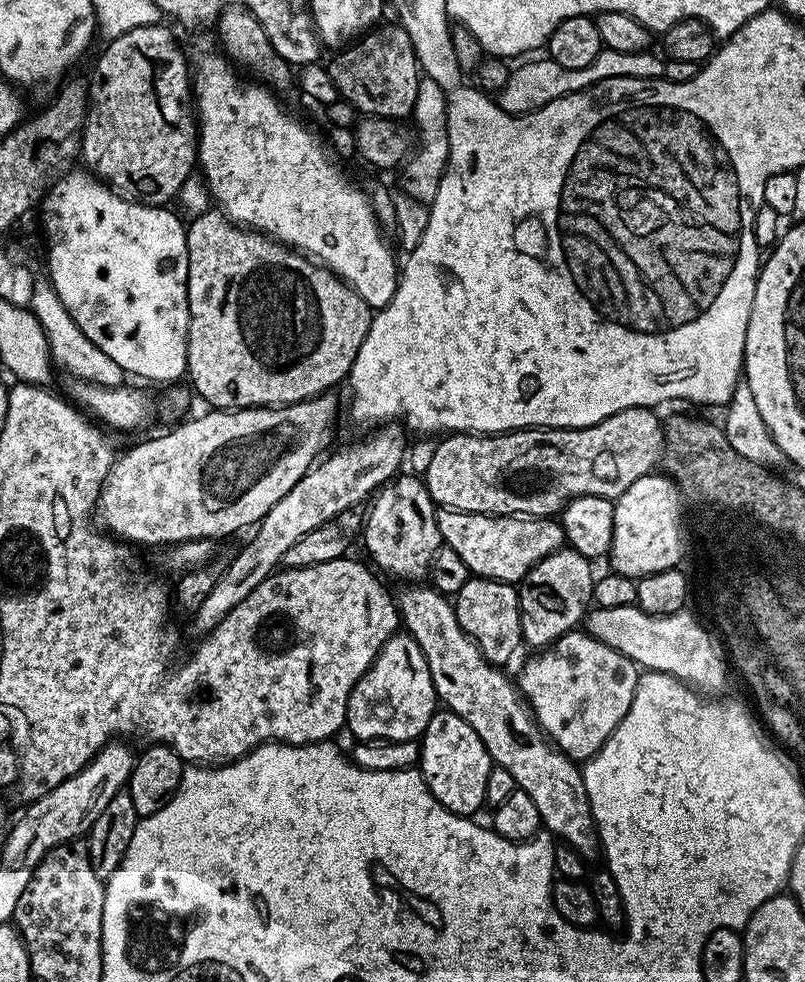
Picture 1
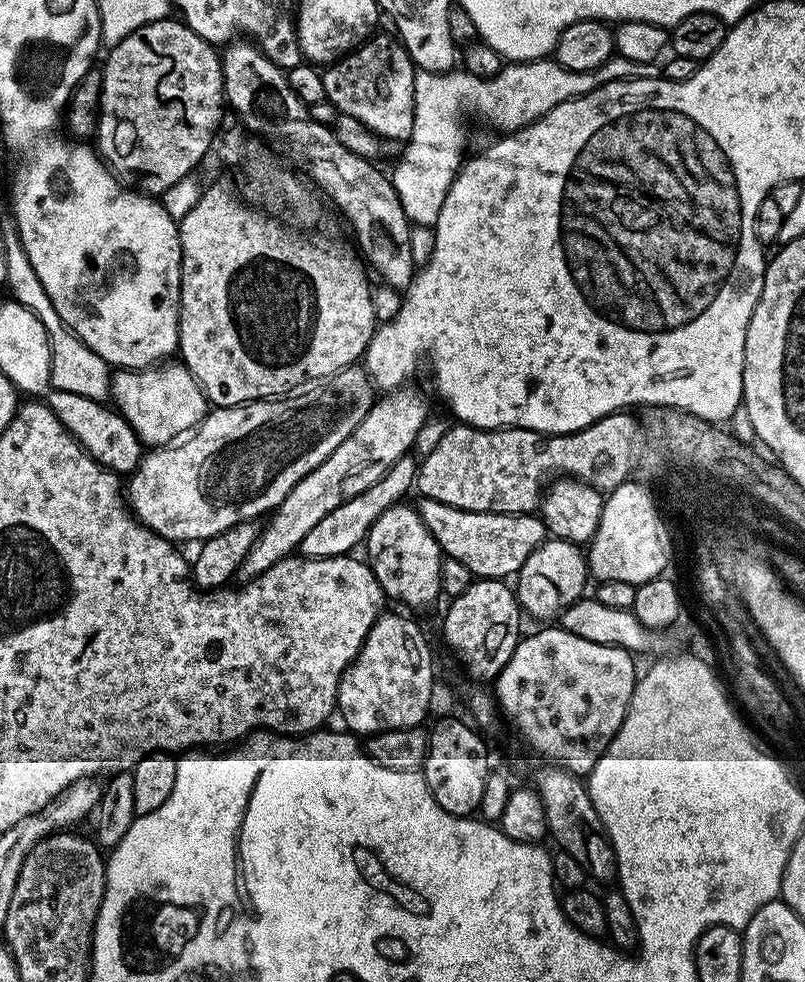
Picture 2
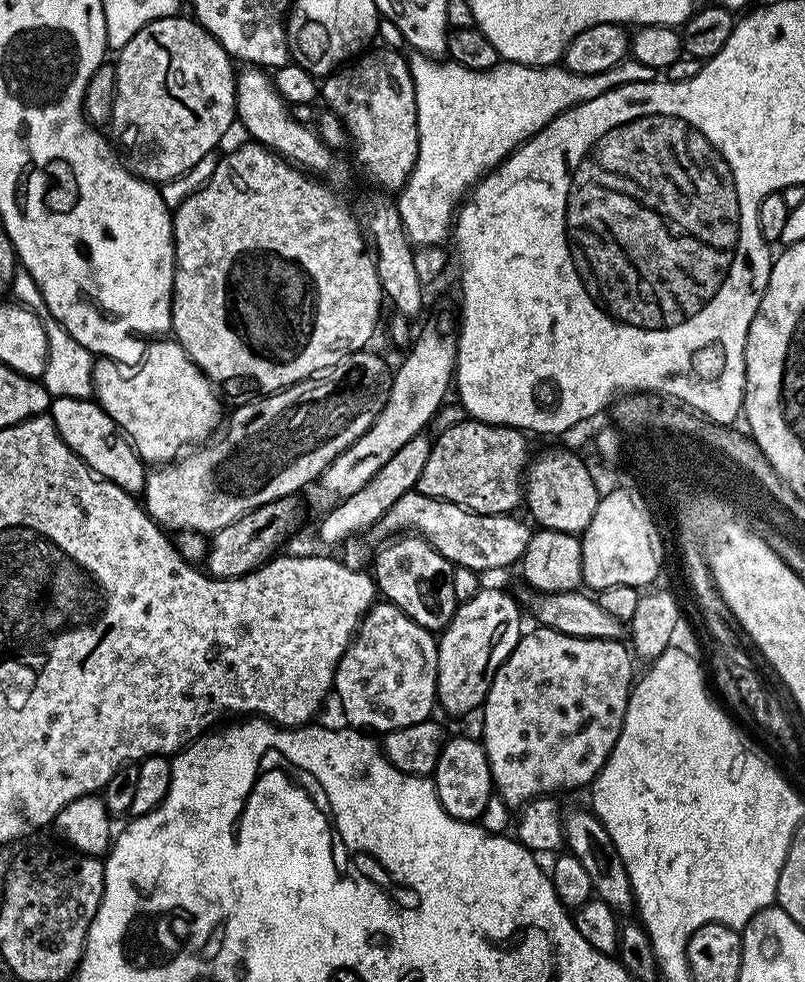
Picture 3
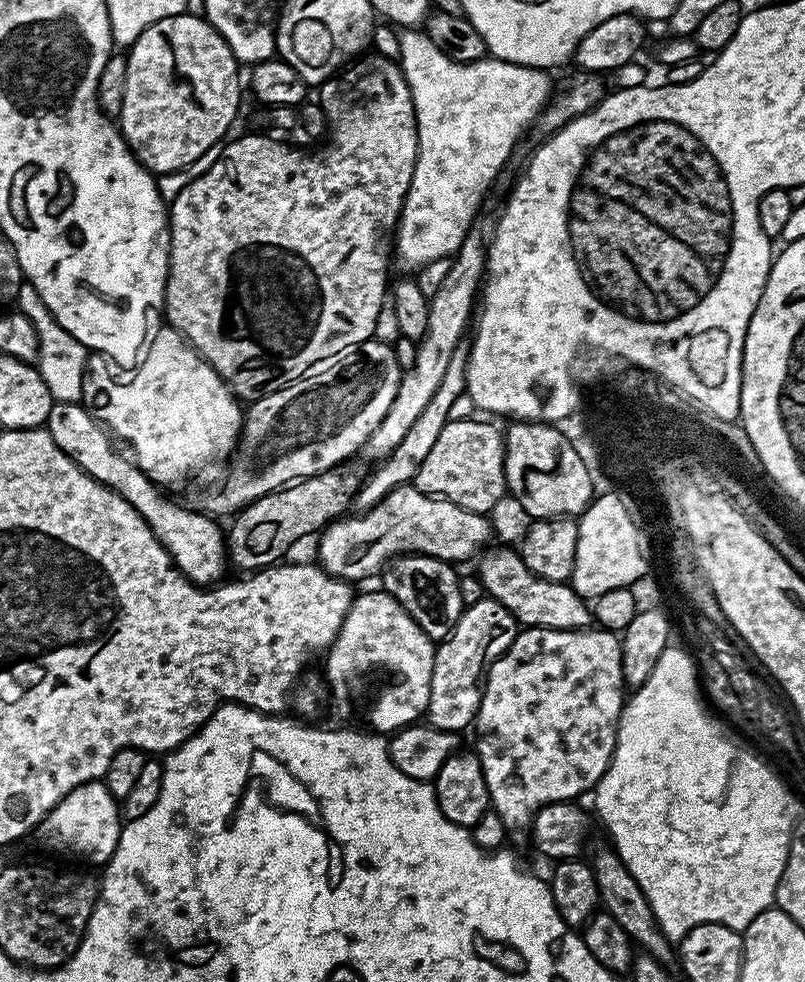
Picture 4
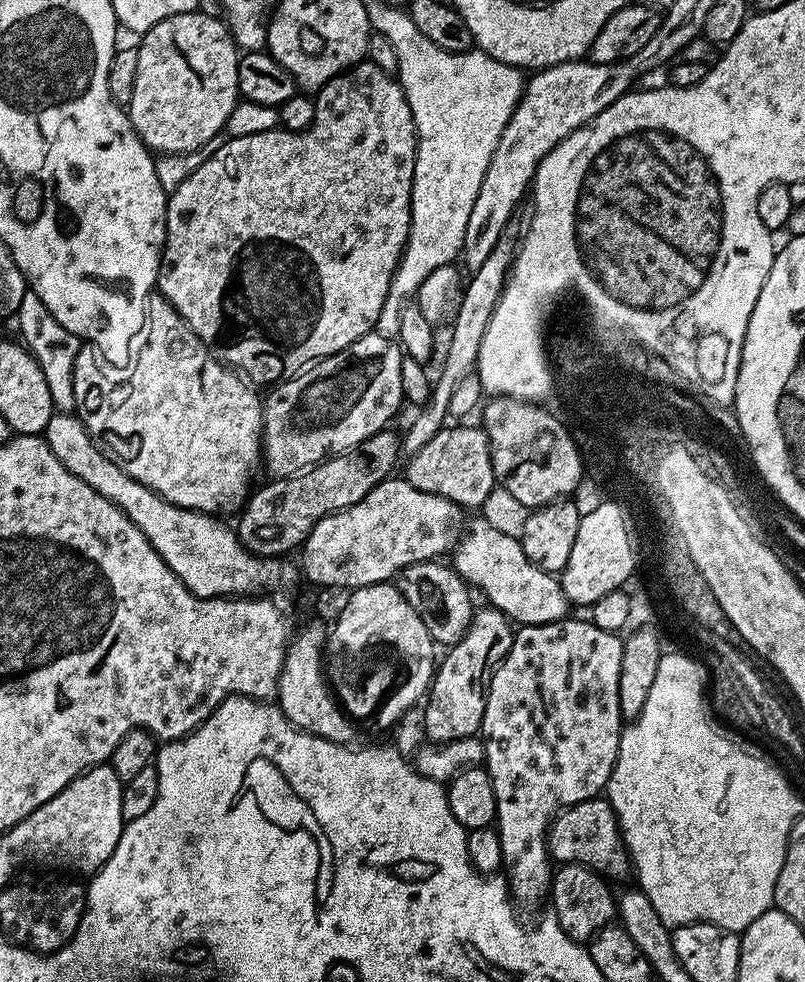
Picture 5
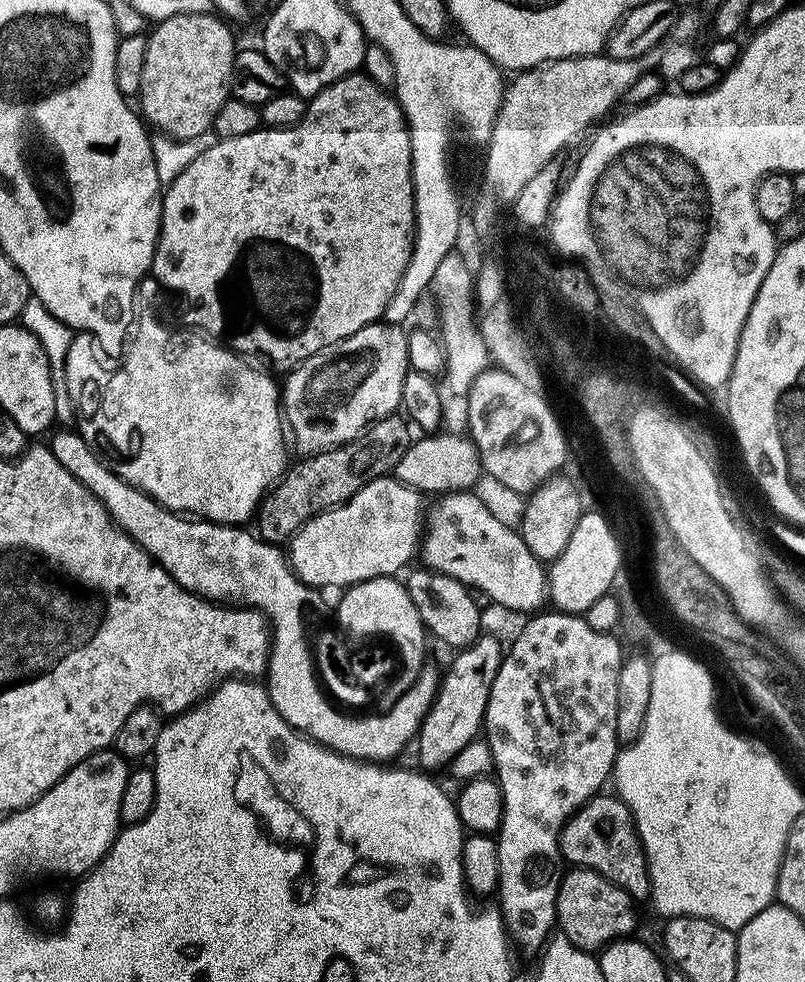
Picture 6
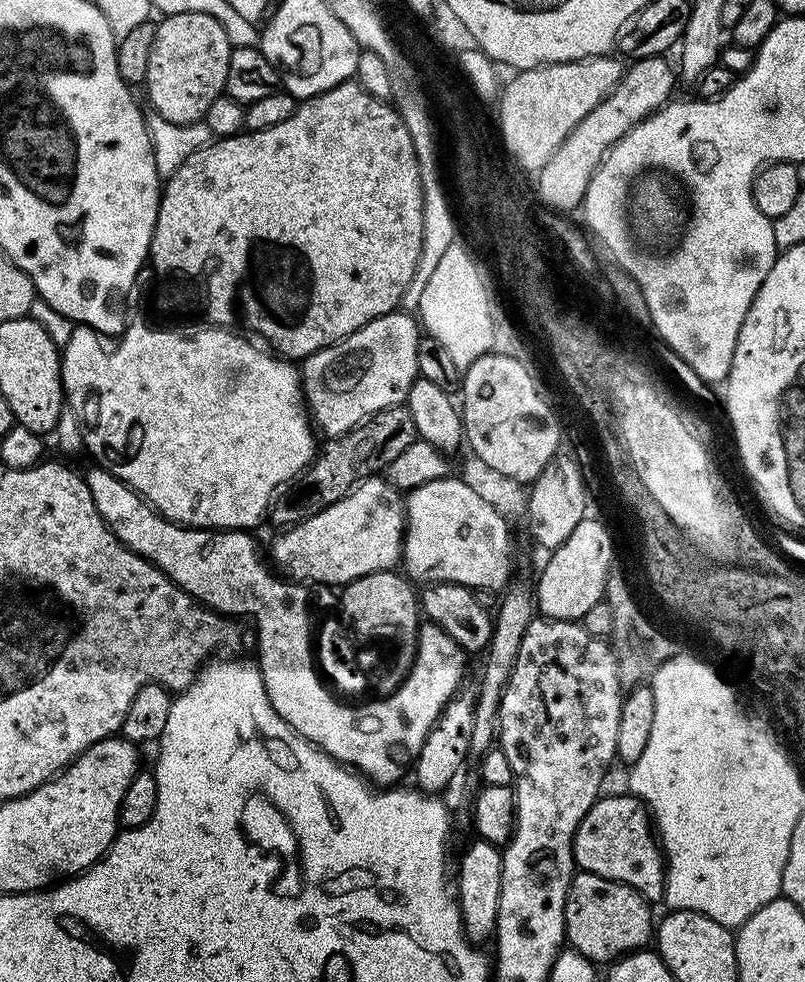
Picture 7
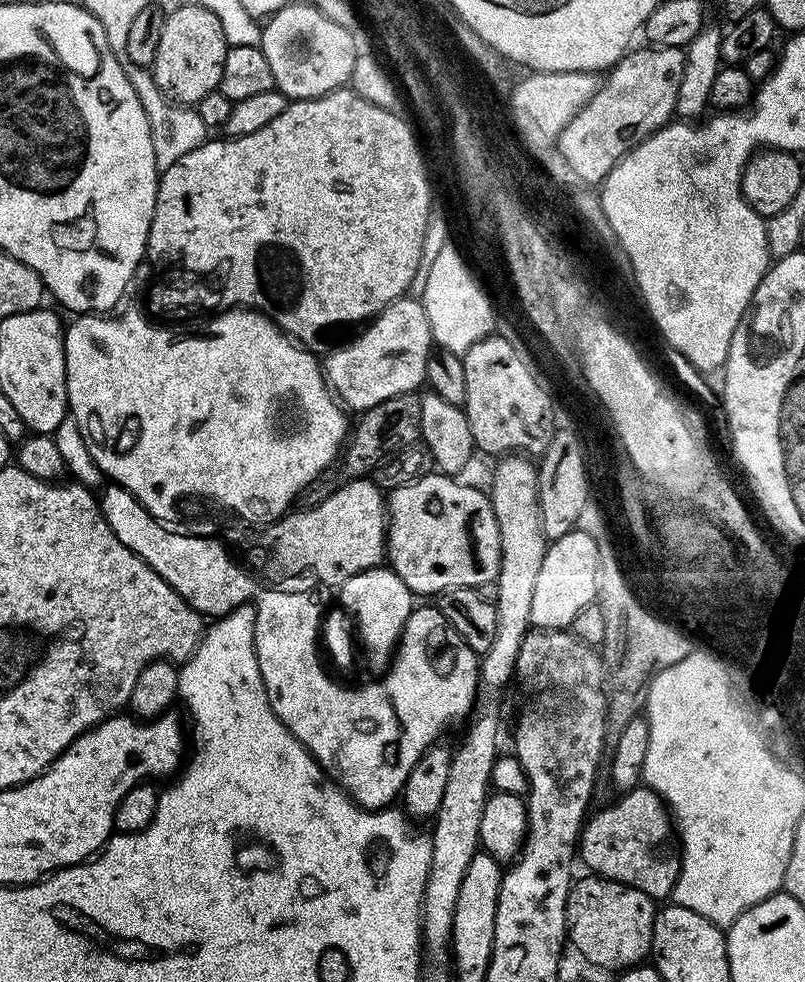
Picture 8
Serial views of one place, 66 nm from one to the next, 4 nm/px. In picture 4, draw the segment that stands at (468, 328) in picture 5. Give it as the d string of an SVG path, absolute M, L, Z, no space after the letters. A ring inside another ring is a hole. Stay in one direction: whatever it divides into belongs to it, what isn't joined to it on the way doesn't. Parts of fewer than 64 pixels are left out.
M461 342L454 350L454 356L450 358L450 362L446 366L446 374L442 377L442 382L438 382L438 390L434 390L434 398L430 398L430 402L426 402L426 410L422 410L422 414L418 414L414 426L410 426L406 438L402 438L402 442L398 442L398 446L394 446L394 450L382 461L375 465L376 473L372 477L365 479L360 485L360 491L357 492L354 501L355 507L360 510L373 508L382 498L386 498L386 494L390 494L390 490L394 490L403 484L410 484L415 481L418 474L418 466L422 466L426 454L430 454L430 449L434 446L434 442L438 439L438 434L442 434L442 430L447 426L447 414L450 406L453 405L454 398L458 398L466 392L468 386L468 350L469 345Z

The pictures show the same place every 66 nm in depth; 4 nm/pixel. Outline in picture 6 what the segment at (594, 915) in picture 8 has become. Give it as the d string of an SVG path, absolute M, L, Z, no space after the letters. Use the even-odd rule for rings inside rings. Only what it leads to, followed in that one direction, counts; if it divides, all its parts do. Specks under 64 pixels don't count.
M573 867L565 871L556 899L556 922L559 931L573 946L583 952L599 953L611 940L633 935L636 928L636 908L631 896L602 874L589 868Z

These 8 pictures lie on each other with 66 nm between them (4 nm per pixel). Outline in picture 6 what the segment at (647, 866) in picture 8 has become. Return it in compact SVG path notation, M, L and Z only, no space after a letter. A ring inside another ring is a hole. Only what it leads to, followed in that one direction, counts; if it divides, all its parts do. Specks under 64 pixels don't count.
M597 794L569 816L560 832L560 855L569 865L589 868L611 884L626 890L633 901L647 901L650 896L644 847L636 833L632 812L615 794Z

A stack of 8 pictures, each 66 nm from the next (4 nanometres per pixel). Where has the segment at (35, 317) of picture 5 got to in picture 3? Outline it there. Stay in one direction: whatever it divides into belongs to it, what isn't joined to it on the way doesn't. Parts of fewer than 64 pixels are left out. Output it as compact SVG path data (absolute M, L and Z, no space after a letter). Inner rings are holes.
M19 269L15 278L12 280L10 289L13 299L21 306L33 311L41 320L47 338L47 358L45 360L45 370L42 377L44 388L49 395L58 397L78 397L89 399L93 395L92 391L92 366L94 363L93 355L86 350L77 339L75 339L53 315L50 314L49 307L46 306L45 299L42 298L41 291L38 290L37 283L30 278L27 271Z

